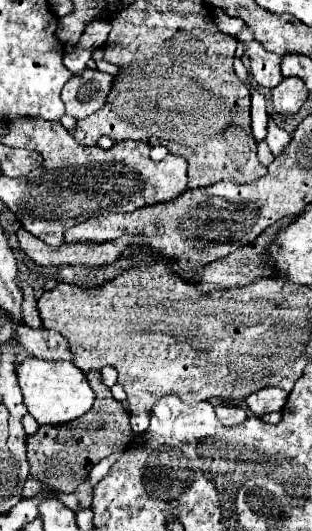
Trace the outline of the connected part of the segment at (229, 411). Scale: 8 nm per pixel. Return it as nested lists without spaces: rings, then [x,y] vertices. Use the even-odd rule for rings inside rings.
[[[217,406],[217,418],[225,424],[225,426],[235,426],[239,422],[243,422],[247,418],[245,410],[243,408],[237,408],[237,406]]]

